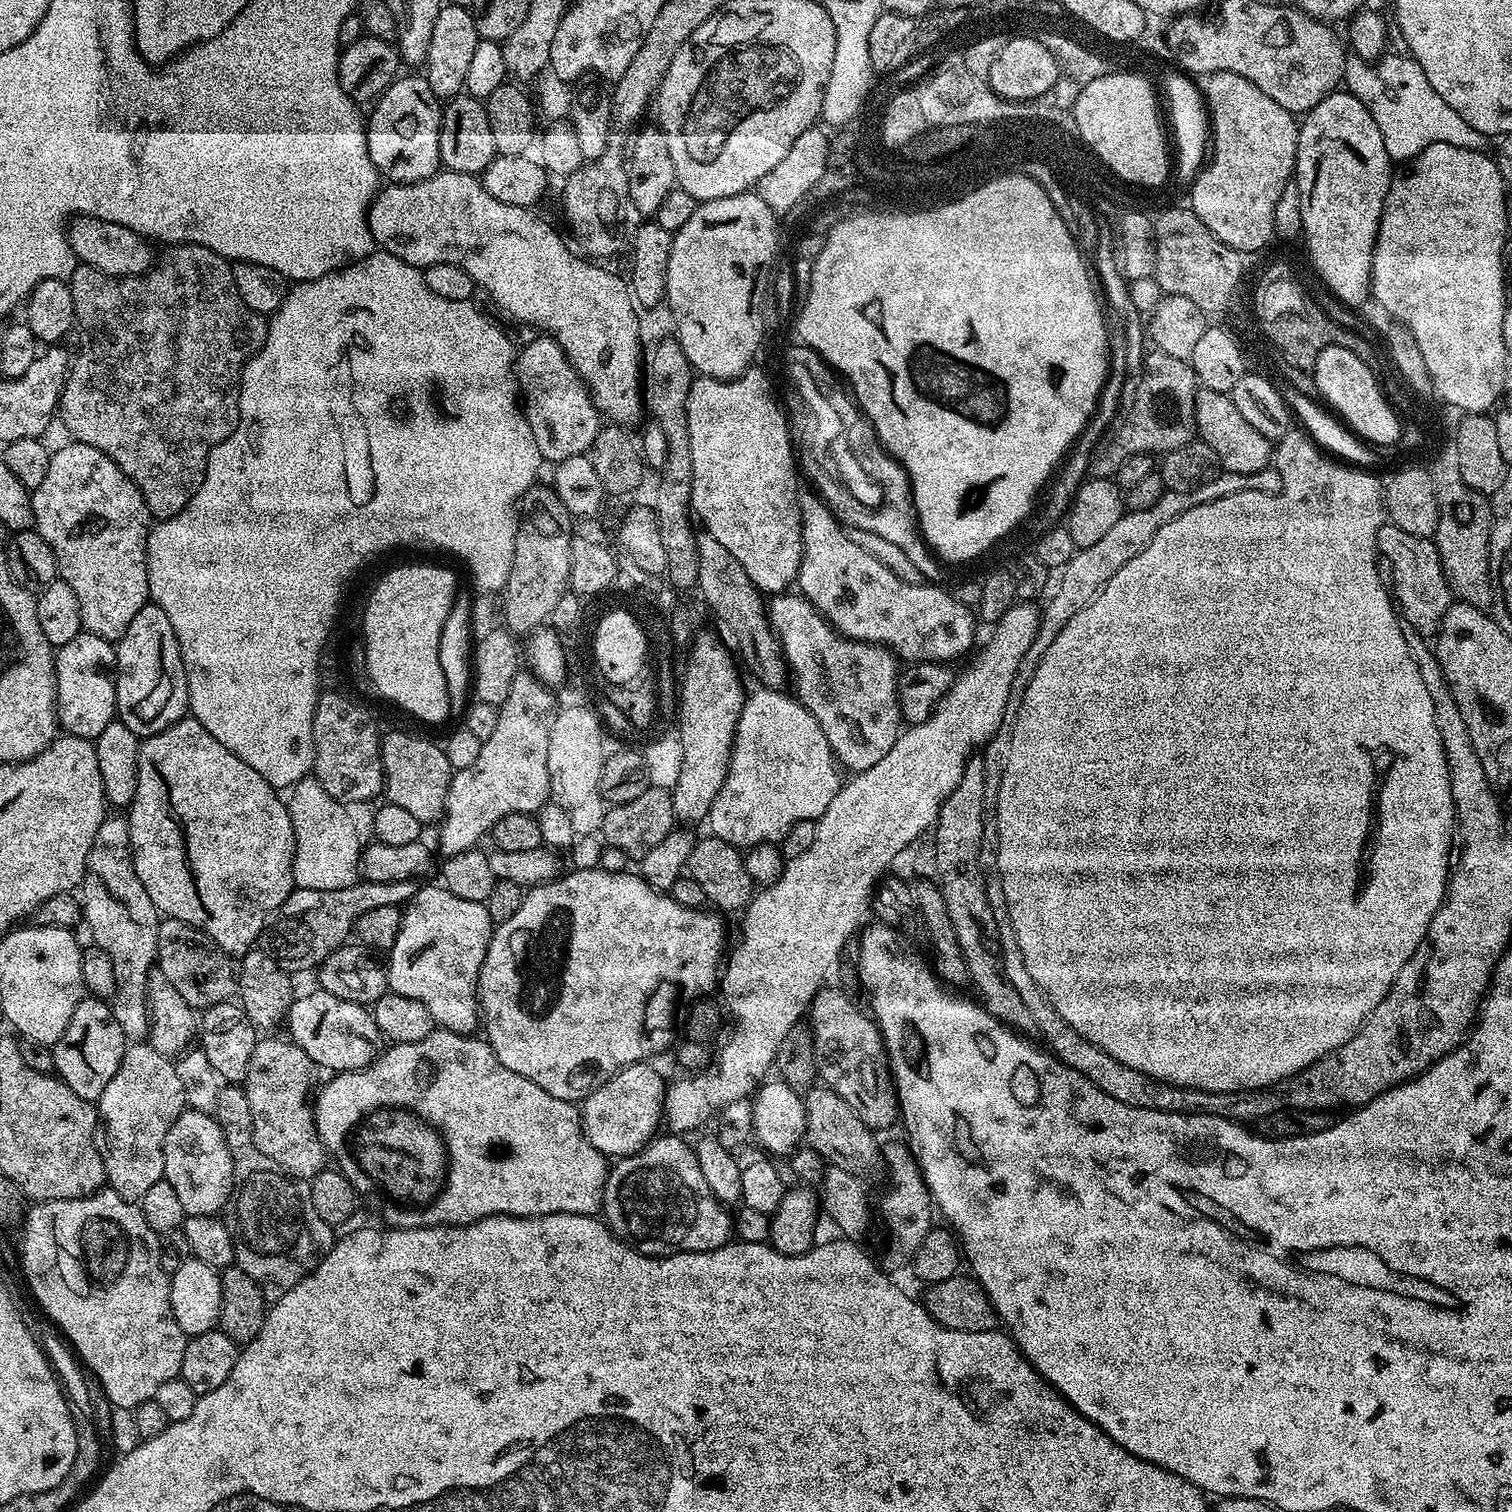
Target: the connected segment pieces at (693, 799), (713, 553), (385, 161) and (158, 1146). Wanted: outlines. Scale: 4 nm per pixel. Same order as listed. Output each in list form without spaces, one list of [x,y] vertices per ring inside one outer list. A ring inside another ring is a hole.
[[[712,632],[698,633],[696,641],[695,638],[691,641],[679,681],[678,715],[683,723],[687,760],[686,769],[676,774],[676,784],[671,793],[672,809],[681,825],[696,826],[692,824],[699,820],[707,821],[708,812],[715,806],[718,790],[722,790],[724,779],[728,777],[736,723],[744,709],[745,699],[740,672],[727,646]]]
[[[703,530],[696,533],[696,545],[698,546],[698,582],[696,588],[704,595],[708,608],[736,635],[736,644],[744,655],[746,663],[752,667],[754,675],[760,679],[759,683],[765,688],[777,690],[785,687],[790,680],[788,665],[780,650],[780,640],[772,629],[768,620],[768,609],[765,597],[759,588],[746,578],[746,570],[742,570],[738,558],[726,550],[726,546],[718,543],[714,534]]]
[[[401,75],[393,82],[384,93],[375,101],[372,116],[367,117],[368,149],[370,158],[374,162],[376,171],[385,181],[393,184],[413,184],[419,180],[425,180],[435,176],[441,167],[440,147],[440,114],[442,100],[430,90],[430,82],[423,76]]]
[[[134,1042],[124,1049],[123,1061],[118,1066],[114,1078],[107,1083],[97,1105],[95,1128],[95,1148],[102,1155],[105,1181],[109,1189],[117,1192],[124,1201],[139,1203],[150,1187],[164,1177],[165,1138],[170,1126],[186,1110],[187,1100],[178,1078],[175,1063],[154,1050],[147,1042]]]

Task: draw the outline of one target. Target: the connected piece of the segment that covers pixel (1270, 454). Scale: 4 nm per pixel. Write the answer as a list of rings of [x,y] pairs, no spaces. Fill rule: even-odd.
[[[1201,387],[1196,394],[1196,431],[1199,439],[1206,442],[1214,450],[1221,469],[1234,474],[1254,474],[1258,470],[1269,467],[1274,460],[1273,441],[1267,440],[1246,418],[1238,406],[1234,406],[1231,395],[1227,392],[1215,392]]]

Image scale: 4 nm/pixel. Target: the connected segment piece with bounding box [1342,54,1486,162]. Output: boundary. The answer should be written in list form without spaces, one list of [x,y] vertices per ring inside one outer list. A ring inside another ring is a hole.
[[[1352,54],[1344,62],[1343,87],[1354,93],[1358,102],[1370,110],[1374,122],[1378,122],[1388,157],[1393,162],[1408,162],[1431,144],[1483,149],[1486,143],[1484,133],[1474,130],[1474,126],[1470,126],[1470,122],[1458,114],[1458,110],[1450,110],[1442,94],[1430,86],[1430,78],[1426,78],[1422,66],[1418,66],[1411,55],[1403,55],[1385,54],[1373,62]]]

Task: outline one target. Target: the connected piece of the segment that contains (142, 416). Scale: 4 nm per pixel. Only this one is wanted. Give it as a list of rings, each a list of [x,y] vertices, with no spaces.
[[[177,244],[169,247],[164,261],[148,269],[142,276],[104,276],[89,264],[77,263],[67,281],[68,289],[74,298],[76,324],[84,331],[88,341],[84,344],[84,356],[71,361],[68,381],[64,384],[64,393],[60,395],[58,420],[64,423],[71,439],[77,444],[94,446],[94,450],[102,450],[126,473],[138,486],[150,514],[157,521],[169,520],[180,513],[190,502],[190,498],[198,490],[204,477],[204,467],[212,448],[218,446],[236,429],[240,420],[240,371],[248,360],[260,351],[264,345],[264,335],[268,333],[265,317],[259,312],[252,312],[242,302],[238,294],[238,286],[234,282],[232,264],[224,257],[206,246],[197,244]]]

